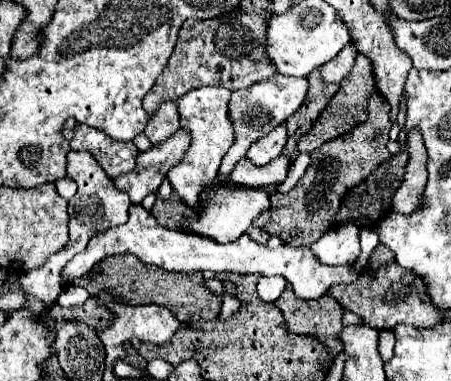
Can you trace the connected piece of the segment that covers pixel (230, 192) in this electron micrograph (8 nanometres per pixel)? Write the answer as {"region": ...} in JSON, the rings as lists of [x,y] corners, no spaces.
{"region":[[[233,182],[225,184],[225,186],[209,186],[205,190],[207,198],[203,202],[203,210],[199,212],[197,220],[187,220],[183,224],[183,230],[187,232],[195,232],[201,236],[209,236],[213,240],[219,240],[221,244],[233,242],[237,240],[243,232],[247,232],[249,236],[259,245],[266,246],[270,234],[262,229],[253,230],[253,218],[269,208],[269,194],[263,190],[251,190],[251,188],[235,188]]]}

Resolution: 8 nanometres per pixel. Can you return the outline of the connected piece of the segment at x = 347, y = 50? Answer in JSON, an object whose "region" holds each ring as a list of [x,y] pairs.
{"region":[[[347,44],[333,60],[329,60],[325,66],[321,66],[321,78],[327,80],[327,82],[333,82],[333,84],[339,84],[353,68],[353,62],[355,62],[355,56],[357,56],[357,50],[353,44]]]}

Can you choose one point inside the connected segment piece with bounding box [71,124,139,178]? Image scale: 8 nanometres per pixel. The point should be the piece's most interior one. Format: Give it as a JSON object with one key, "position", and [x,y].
{"position":[116,158]}

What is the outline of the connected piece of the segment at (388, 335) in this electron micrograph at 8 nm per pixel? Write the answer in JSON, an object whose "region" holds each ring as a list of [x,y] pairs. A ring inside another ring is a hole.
{"region":[[[381,330],[379,332],[379,354],[381,354],[383,362],[387,362],[393,356],[393,346],[395,346],[393,330]]]}

